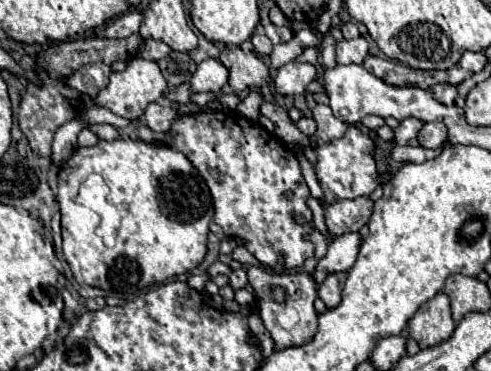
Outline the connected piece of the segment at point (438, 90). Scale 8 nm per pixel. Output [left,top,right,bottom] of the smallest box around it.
[431,83,457,105]

